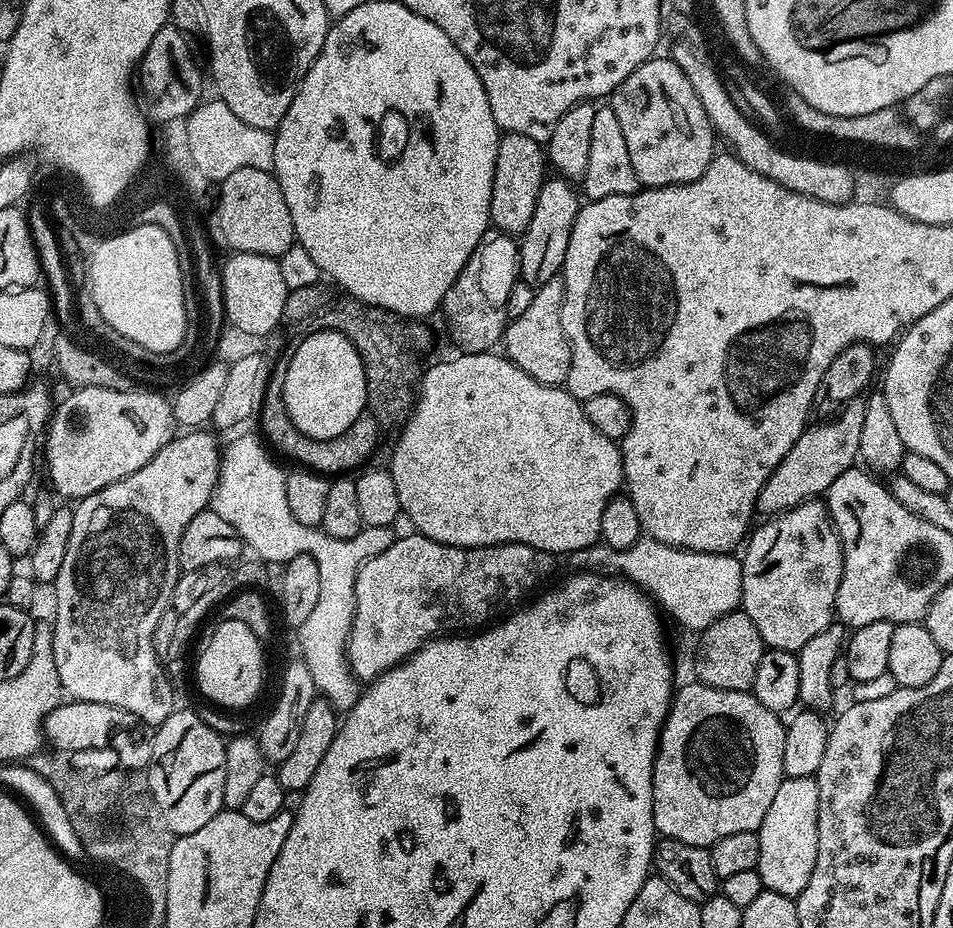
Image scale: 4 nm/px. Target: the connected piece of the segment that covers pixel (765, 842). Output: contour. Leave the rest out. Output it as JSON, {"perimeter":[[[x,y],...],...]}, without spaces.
{"perimeter":[[[789,776],[778,786],[778,794],[774,794],[774,802],[770,802],[770,810],[766,810],[766,818],[762,818],[758,829],[760,838],[760,862],[758,871],[765,889],[769,892],[777,892],[783,896],[797,897],[802,890],[806,890],[806,882],[810,882],[810,874],[814,874],[814,858],[818,858],[818,786],[813,777],[794,778]]]}

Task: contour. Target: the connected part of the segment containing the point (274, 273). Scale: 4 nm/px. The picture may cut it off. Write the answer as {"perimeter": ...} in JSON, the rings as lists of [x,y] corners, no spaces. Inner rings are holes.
{"perimeter":[[[234,252],[222,264],[223,315],[248,336],[264,336],[281,327],[283,307],[286,305],[289,288],[282,280],[279,262],[275,256]]]}

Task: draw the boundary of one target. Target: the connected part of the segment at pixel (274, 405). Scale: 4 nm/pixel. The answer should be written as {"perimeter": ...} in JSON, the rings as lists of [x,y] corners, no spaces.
{"perimeter":[[[283,363],[271,365],[266,394],[258,413],[258,421],[260,420],[258,432],[266,441],[267,447],[277,457],[285,456],[286,459],[296,463],[293,465],[309,472],[319,472],[321,476],[329,478],[336,478],[341,474],[352,474],[363,469],[371,461],[368,459],[371,458],[372,451],[375,450],[376,443],[379,442],[380,435],[382,435],[380,423],[371,414],[365,414],[358,417],[342,434],[338,434],[338,438],[315,440],[309,436],[294,434],[292,425],[288,423],[284,405],[284,370]]]}

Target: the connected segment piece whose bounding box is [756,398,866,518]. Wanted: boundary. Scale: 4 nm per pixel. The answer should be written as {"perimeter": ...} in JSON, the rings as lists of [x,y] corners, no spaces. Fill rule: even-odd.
{"perimeter":[[[857,398],[844,405],[835,416],[821,419],[821,424],[809,423],[804,432],[790,446],[786,458],[778,462],[774,474],[766,478],[766,486],[758,494],[757,513],[761,517],[777,516],[808,500],[823,497],[829,486],[841,474],[846,474],[857,463],[862,442],[862,426],[866,419],[864,400]]]}

